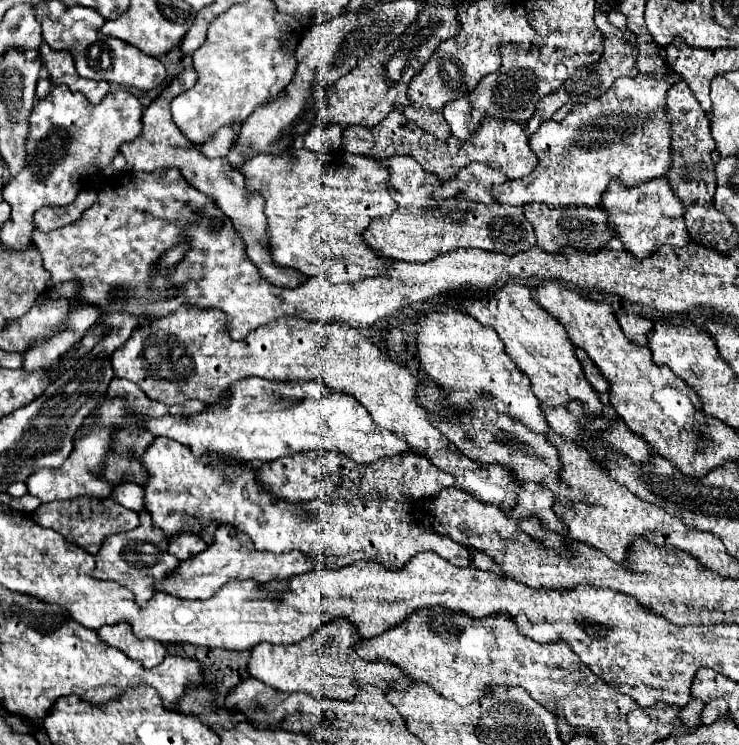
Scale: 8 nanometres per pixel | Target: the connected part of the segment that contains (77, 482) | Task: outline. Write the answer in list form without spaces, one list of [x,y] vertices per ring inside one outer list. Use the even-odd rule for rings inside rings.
[[[116,396],[116,398],[106,398],[96,414],[94,414],[94,426],[74,438],[74,450],[70,452],[70,458],[66,458],[66,462],[62,464],[60,470],[36,470],[34,474],[30,474],[30,478],[26,478],[26,486],[28,492],[36,498],[40,498],[44,504],[46,502],[54,502],[54,500],[70,500],[70,498],[80,498],[80,496],[88,496],[88,498],[110,498],[116,484],[108,482],[104,478],[104,462],[106,462],[106,454],[112,450],[114,444],[114,434],[120,426],[124,426],[124,422],[128,418],[138,418],[134,414],[126,414],[126,400]]]

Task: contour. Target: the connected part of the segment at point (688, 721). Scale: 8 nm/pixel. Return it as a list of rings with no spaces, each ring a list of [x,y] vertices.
[[[692,698],[680,712],[680,720],[684,722],[684,726],[698,726],[700,724],[700,710],[702,710],[704,702],[698,702],[696,698]]]

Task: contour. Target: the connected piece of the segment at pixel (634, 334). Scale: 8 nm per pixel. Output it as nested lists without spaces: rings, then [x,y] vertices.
[[[620,310],[616,316],[618,316],[618,324],[620,324],[622,332],[626,334],[626,338],[630,342],[634,342],[638,346],[646,346],[648,344],[648,334],[654,328],[652,320],[642,318],[638,314],[632,314],[632,312],[624,312],[624,310]]]

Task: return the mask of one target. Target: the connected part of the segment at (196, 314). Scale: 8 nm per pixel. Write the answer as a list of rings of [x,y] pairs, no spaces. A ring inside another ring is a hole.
[[[180,306],[176,312],[172,312],[166,318],[152,320],[144,326],[138,326],[122,348],[118,348],[112,354],[112,368],[118,378],[126,378],[134,384],[138,384],[148,398],[154,398],[164,404],[182,404],[184,400],[196,398],[206,404],[214,404],[218,398],[226,396],[228,388],[246,376],[260,376],[268,380],[318,380],[332,392],[342,392],[354,396],[372,416],[372,420],[380,426],[402,438],[414,452],[420,456],[426,456],[434,466],[438,466],[442,472],[450,472],[454,476],[454,484],[478,498],[480,502],[486,504],[496,504],[504,512],[510,512],[516,506],[516,492],[522,486],[516,478],[514,472],[510,472],[508,466],[502,464],[478,464],[466,454],[462,454],[432,422],[430,410],[424,410],[416,402],[416,390],[420,386],[420,380],[410,374],[402,364],[390,360],[384,356],[372,340],[364,338],[360,330],[338,324],[338,322],[308,322],[304,318],[294,318],[288,316],[277,319],[276,321],[259,327],[248,334],[244,340],[236,342],[228,336],[228,324],[226,324],[226,314],[218,308],[198,308],[198,306]]]

